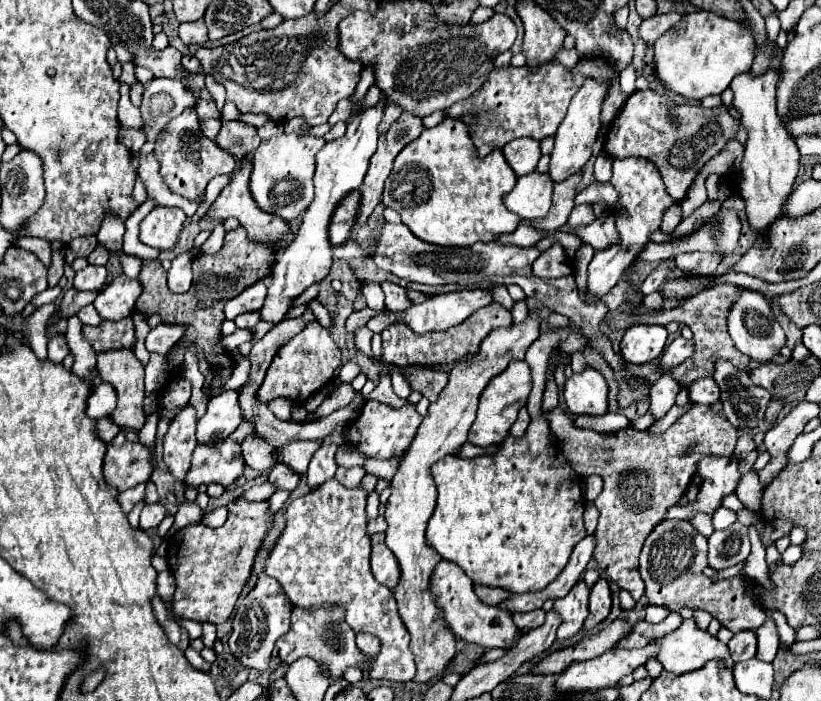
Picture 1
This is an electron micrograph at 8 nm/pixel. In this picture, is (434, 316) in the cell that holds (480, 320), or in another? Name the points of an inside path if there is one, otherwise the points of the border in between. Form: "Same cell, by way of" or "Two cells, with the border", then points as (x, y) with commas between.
Two cells, with the border (409, 326), (417, 335), (424, 335), (435, 331), (447, 331), (447, 329), (453, 328), (455, 325), (460, 325), (475, 311), (486, 307), (493, 301)

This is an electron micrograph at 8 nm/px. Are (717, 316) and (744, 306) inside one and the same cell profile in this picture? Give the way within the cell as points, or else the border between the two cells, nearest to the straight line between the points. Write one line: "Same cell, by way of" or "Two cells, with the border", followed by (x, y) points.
Two cells, with the border (740, 288), (740, 295), (734, 298), (731, 308), (728, 308), (727, 331), (735, 347), (752, 360)

